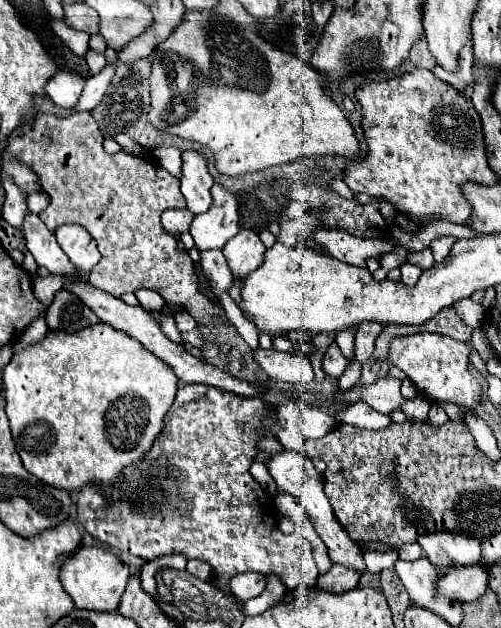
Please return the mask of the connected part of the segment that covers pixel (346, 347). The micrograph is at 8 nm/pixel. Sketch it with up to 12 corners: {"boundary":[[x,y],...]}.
{"boundary":[[341,331],[336,337],[342,353],[352,359],[354,331]]}

